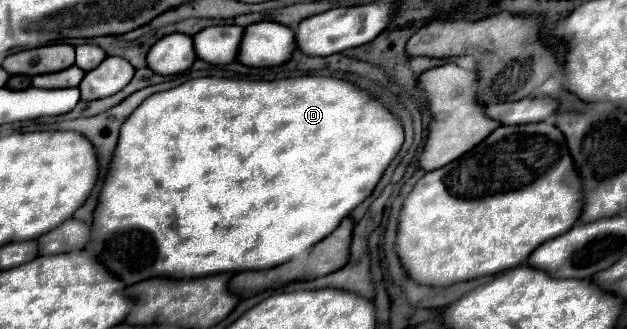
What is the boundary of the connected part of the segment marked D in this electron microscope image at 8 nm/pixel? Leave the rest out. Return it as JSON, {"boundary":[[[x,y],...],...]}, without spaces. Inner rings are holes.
{"boundary":[[[299,76],[299,78],[283,78],[283,80],[273,80],[273,82],[251,82],[251,80],[233,80],[233,78],[193,78],[193,80],[187,80],[185,84],[177,86],[177,88],[171,88],[171,90],[165,90],[165,92],[157,92],[157,94],[151,94],[149,98],[143,100],[143,104],[139,108],[135,108],[131,112],[131,116],[121,124],[121,130],[119,130],[119,140],[117,140],[117,146],[115,146],[115,152],[113,152],[113,160],[109,164],[109,172],[105,176],[105,182],[103,182],[103,188],[99,192],[99,200],[97,200],[97,206],[95,206],[95,212],[93,212],[93,226],[91,226],[91,238],[85,246],[85,250],[97,258],[115,278],[123,280],[127,286],[131,284],[137,284],[137,282],[143,282],[143,280],[149,280],[149,278],[201,278],[201,276],[211,276],[211,274],[221,274],[221,272],[243,272],[243,270],[265,270],[265,268],[273,268],[273,266],[279,266],[279,264],[285,264],[289,262],[293,256],[297,256],[299,252],[311,248],[313,244],[317,244],[319,240],[323,240],[325,236],[329,236],[337,226],[339,222],[357,206],[361,204],[375,188],[375,184],[379,182],[379,178],[383,176],[385,168],[389,166],[389,162],[395,158],[395,154],[399,152],[403,144],[403,128],[401,128],[401,122],[383,106],[379,104],[375,98],[369,96],[369,92],[353,86],[351,82],[347,80],[337,80],[337,78],[327,78],[327,76]]]}

